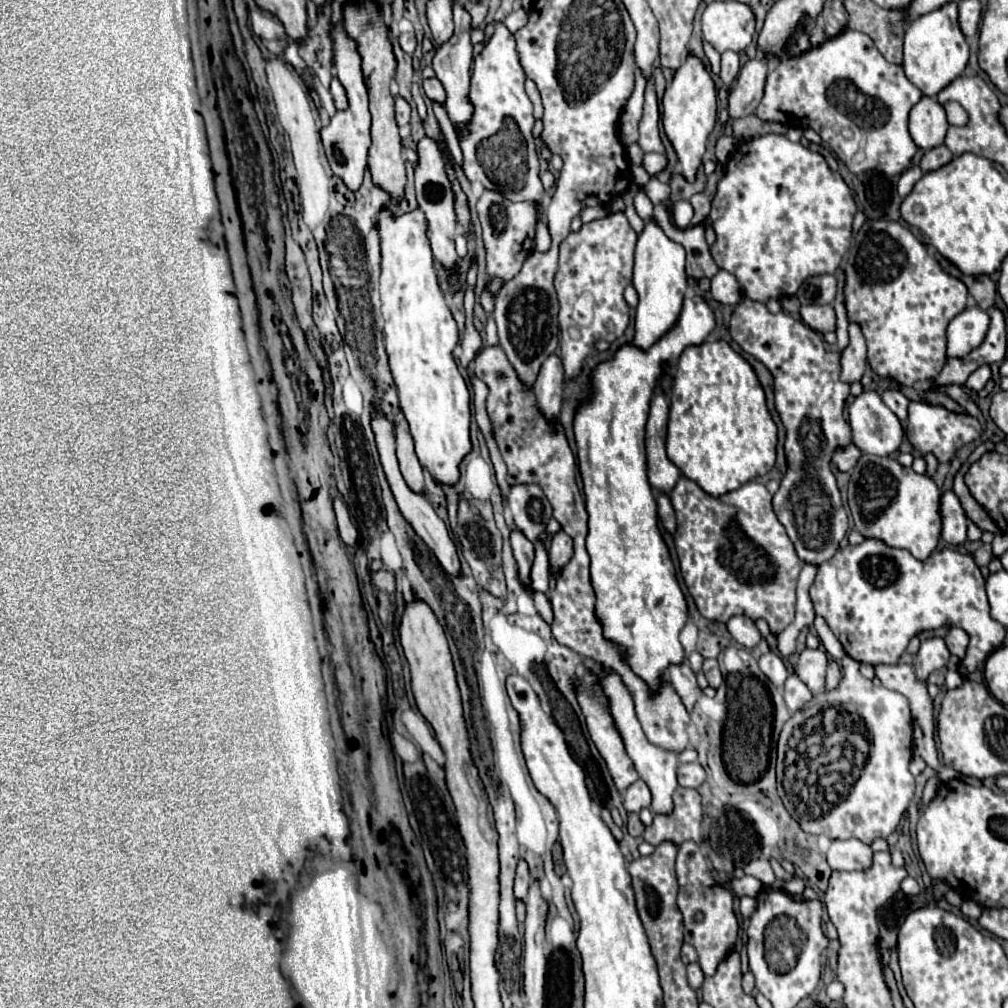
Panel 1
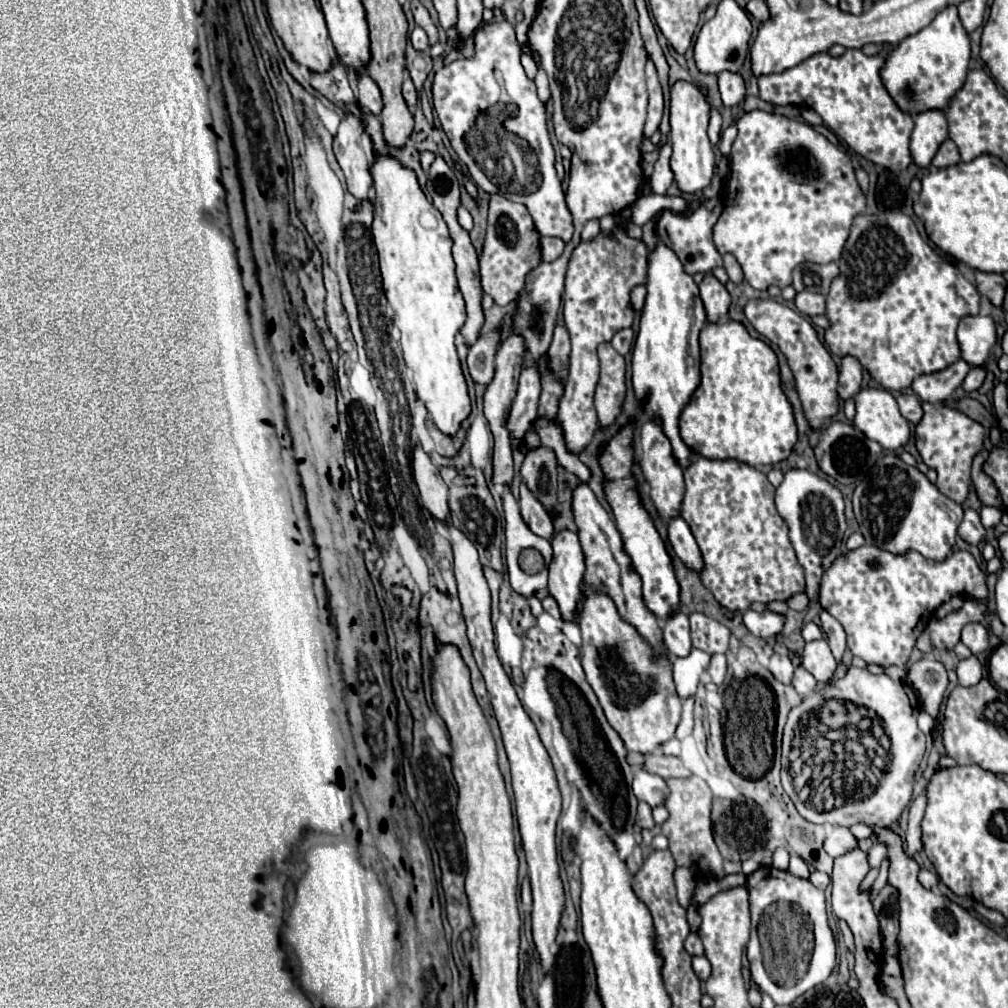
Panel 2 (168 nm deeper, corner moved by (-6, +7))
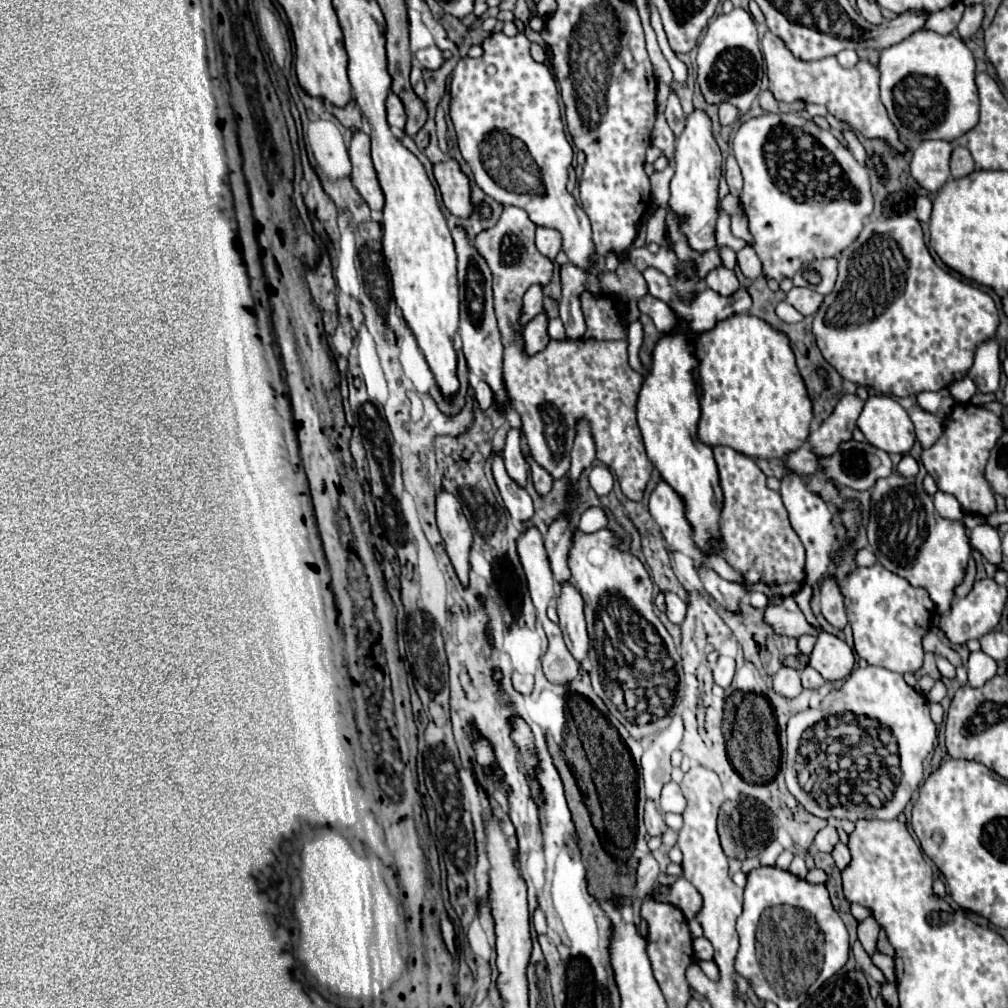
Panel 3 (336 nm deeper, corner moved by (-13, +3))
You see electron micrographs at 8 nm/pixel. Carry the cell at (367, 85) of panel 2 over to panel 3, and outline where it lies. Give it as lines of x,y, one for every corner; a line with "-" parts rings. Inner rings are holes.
390,93
388,101
386,101
386,107
388,107
388,123
390,123
390,127
396,129
396,131
404,131
406,111
404,111
402,101
394,93

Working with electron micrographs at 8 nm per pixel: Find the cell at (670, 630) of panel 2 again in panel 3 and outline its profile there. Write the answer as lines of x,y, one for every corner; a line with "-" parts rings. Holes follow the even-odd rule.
662,591
664,593
664,597
666,597
666,605
668,605
668,609
666,609
666,615
668,615
668,619
672,621
672,623
682,623
684,621
684,613
686,613
686,603
676,595
676,593
672,593
672,591

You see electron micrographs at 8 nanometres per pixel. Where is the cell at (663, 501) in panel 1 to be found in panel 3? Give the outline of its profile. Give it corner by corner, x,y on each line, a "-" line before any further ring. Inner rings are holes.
704,565
698,567
698,573
700,573
700,579
702,579
706,591
708,591
726,611
740,613
740,599
746,595
746,589
744,589
742,585
724,581
716,571
712,571
710,567
704,567

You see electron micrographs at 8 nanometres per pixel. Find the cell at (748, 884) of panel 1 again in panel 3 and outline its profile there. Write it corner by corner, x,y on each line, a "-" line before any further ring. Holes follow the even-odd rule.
683,876
675,882
675,885
672,885
666,902
677,906
687,920
695,918
700,911
700,895
698,895
696,888

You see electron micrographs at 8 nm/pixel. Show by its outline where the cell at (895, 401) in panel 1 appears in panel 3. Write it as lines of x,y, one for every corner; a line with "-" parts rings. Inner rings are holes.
920,407
912,409
910,417
912,417
912,423
916,427
916,439
920,441
922,449
932,447
944,431
944,425
942,425
940,417
932,417
930,413
924,413

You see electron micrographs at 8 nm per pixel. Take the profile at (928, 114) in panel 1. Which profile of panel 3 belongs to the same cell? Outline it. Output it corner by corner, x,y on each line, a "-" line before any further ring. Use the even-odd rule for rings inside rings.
922,141
914,151
912,177
932,195
950,179
950,153
952,143
948,141

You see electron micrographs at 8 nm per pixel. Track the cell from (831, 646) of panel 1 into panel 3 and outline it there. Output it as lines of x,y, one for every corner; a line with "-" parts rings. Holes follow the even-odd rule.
786,475
782,479
782,501
784,507
788,511
792,529
796,531
796,535
800,537
804,549
806,549
806,583
808,585
818,585
820,579
826,575
830,563
832,563
832,547
836,541
836,527
832,523
832,511
828,509
828,505
824,505
824,501
820,497
816,497
814,493
810,493
804,485
804,479
798,475

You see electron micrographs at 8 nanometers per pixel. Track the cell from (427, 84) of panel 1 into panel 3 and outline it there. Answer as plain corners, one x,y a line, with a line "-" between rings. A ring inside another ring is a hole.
496,31
484,41
484,55
480,59
462,57
454,69
450,83
452,103
450,117
458,135
458,147
466,163
472,167
474,179
480,189
502,205
514,205
528,213
536,227
558,229
564,237
564,253
578,267
596,267
594,261
594,241
592,229
586,213
576,203
576,199
566,191
568,167
572,163
572,147
566,139
556,79
546,63
536,63
530,55
530,41
524,33
516,37
506,37

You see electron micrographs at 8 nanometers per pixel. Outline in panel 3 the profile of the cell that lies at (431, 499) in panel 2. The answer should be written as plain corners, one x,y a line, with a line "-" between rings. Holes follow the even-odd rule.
446,491
438,493
436,499
436,519
440,535
446,543
446,553
456,569
456,575
464,587
468,587
470,573
470,547
472,547
472,531
462,513
458,499

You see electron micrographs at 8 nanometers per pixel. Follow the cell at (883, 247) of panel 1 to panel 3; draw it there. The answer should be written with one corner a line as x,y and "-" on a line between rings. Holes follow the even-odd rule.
898,215
898,217
890,217
890,219
878,219
878,221
868,221
862,229
862,233
858,235
858,239
846,247
840,257
838,257
838,281
836,281
836,287
830,295
824,297
820,309
814,313
814,321
812,321
812,333
816,337
816,345
822,353
822,357
826,359
828,365
832,365
840,375
842,379
848,379
856,385
862,385
862,387
872,387
880,393
886,393
886,395
894,395
894,397
906,397
906,395
912,395
912,393
922,393
922,391
940,391
940,389
946,389
950,387
952,383
960,381
962,377
966,377
968,369
972,367
974,363
974,353
978,349
980,343
984,341
990,341
994,339
996,335
996,329
998,329
998,309
996,309
996,303
994,299
984,293
982,289
978,289
976,285
970,285
970,283
964,283
960,279
956,279
954,275
946,273
944,269
940,269
926,243
924,243
924,233
922,233
922,227
918,223
918,219
910,217
910,215

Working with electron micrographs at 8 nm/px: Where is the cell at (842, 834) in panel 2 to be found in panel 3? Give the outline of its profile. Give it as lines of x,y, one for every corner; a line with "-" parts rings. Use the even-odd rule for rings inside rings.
826,825
824,829
820,829
814,837
814,847
818,851
824,851
824,853
832,853
834,845
838,841
838,831
834,825

